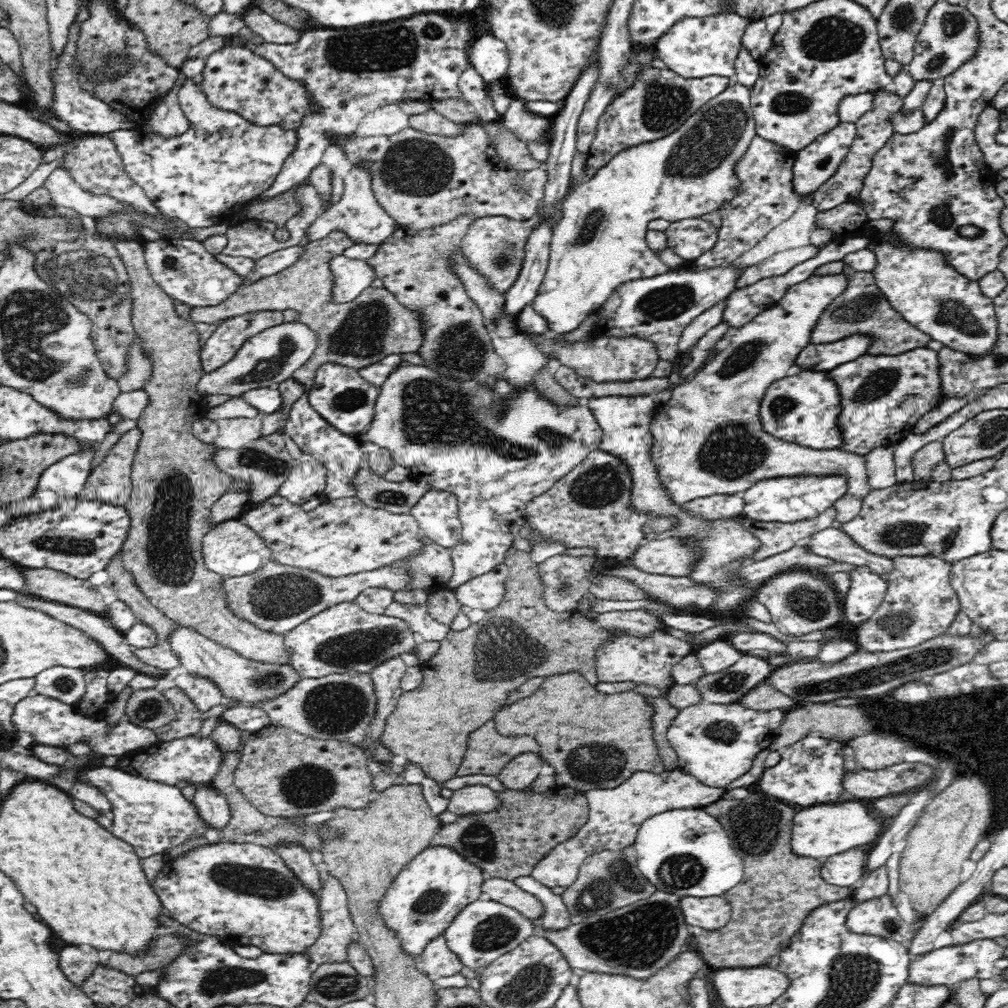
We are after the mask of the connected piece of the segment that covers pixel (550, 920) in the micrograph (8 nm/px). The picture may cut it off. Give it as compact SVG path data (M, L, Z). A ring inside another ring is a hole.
M531 875L520 876L513 882L522 891L536 897L544 906L544 912L540 918L544 931L558 932L558 930L566 930L571 926L571 914L568 912L566 905L564 905L561 896L553 894L550 888L537 882Z

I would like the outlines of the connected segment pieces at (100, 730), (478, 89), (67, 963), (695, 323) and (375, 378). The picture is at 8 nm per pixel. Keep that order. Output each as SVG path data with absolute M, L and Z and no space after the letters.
M31 693L20 700L12 712L12 723L16 730L30 732L35 744L65 747L76 742L86 742L99 756L121 757L128 751L142 750L158 742L155 731L132 724L130 721L118 721L110 727L105 719L84 717L73 710L73 705L64 704L44 694Z
M474 67L466 68L460 74L458 87L460 87L462 98L475 109L475 113L482 120L490 124L501 119L501 116L495 111L490 97L490 84L482 79Z
M86 946L64 947L58 952L58 965L64 971L64 975L74 985L81 988L81 984L92 974L96 965L100 963L100 952L97 948L90 948L90 952L84 952Z
M727 298L720 300L718 304L708 308L696 316L694 320L681 332L680 342L678 345L680 354L684 354L688 351L688 348L692 348L700 338L714 326L718 326L722 322L722 313L724 312Z
M404 353L404 354L390 354L382 360L369 364L364 368L357 369L358 374L376 388L381 388L382 384L386 382L388 375L398 366L402 361L410 362L414 365L424 365L423 358L417 353Z

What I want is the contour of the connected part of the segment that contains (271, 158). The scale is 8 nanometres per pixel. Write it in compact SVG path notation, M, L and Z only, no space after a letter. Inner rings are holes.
M186 79L181 84L177 97L190 123L190 130L184 134L164 138L158 134L142 133L142 130L115 130L106 135L116 145L129 178L142 188L162 216L178 219L193 229L228 223L234 214L272 186L282 164L296 150L296 131L278 125L258 126L234 111L220 111L208 102L206 93L193 79Z

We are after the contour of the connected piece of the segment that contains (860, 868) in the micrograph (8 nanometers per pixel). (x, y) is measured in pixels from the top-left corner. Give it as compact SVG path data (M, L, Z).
M861 847L847 850L825 860L826 862L821 866L821 876L828 885L853 889L853 884L866 876L867 855Z

